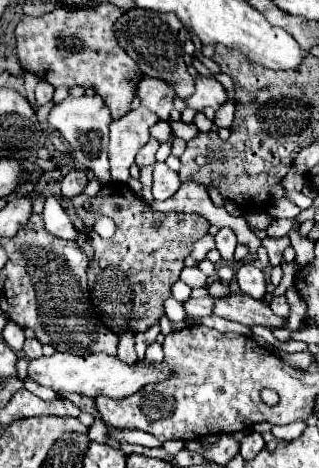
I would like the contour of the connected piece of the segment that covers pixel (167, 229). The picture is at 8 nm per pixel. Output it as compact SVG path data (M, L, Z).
M111 182L107 186L101 188L101 192L89 200L93 204L91 210L83 210L81 214L85 216L83 220L87 222L87 226L91 226L91 218L95 218L97 214L105 214L111 216L115 220L116 230L115 236L109 240L99 238L95 232L91 232L91 244L93 244L93 258L89 262L87 268L87 276L89 276L89 292L91 292L91 302L101 318L101 322L107 326L107 330L111 330L113 334L121 336L125 332L145 332L147 328L151 328L153 324L159 322L159 318L165 314L163 312L163 302L171 296L171 286L179 280L179 272L183 268L183 260L189 256L191 252L191 244L199 238L203 238L209 230L209 222L203 216L197 214L179 214L179 212L155 212L151 210L139 196L135 196L129 186L119 184L119 182Z

